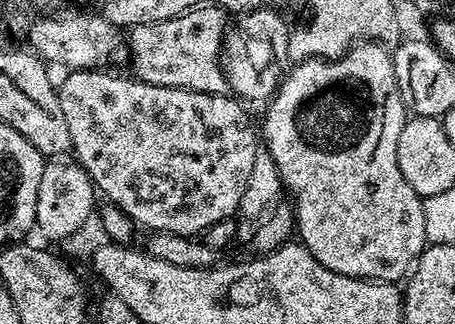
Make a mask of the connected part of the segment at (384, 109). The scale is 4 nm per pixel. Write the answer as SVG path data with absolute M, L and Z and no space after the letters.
M361 43L350 49L348 53L344 53L342 57L332 59L311 57L296 62L292 68L284 74L281 84L277 86L277 91L268 104L269 110L265 113L265 133L263 129L263 145L277 165L284 192L286 194L289 192L293 196L295 233L300 244L304 245L306 251L316 261L323 263L323 267L327 267L339 275L361 277L365 281L391 281L394 283L400 282L400 277L401 280L408 278L413 266L416 265L421 258L421 253L427 247L424 233L424 203L423 198L411 187L411 183L407 183L407 179L403 179L403 171L399 171L397 148L399 147L399 135L407 120L407 110L401 98L399 83L395 79L395 67L390 50L381 43Z

